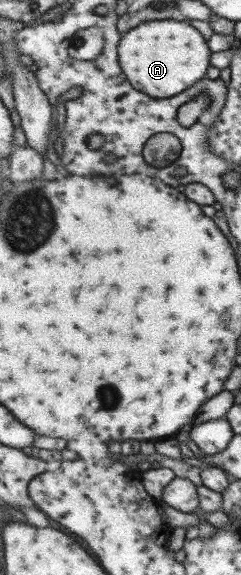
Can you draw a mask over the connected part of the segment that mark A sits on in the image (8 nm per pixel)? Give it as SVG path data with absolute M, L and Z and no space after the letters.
M185 19L150 20L120 39L118 62L134 89L152 98L165 99L183 93L206 78L212 52L207 39Z

